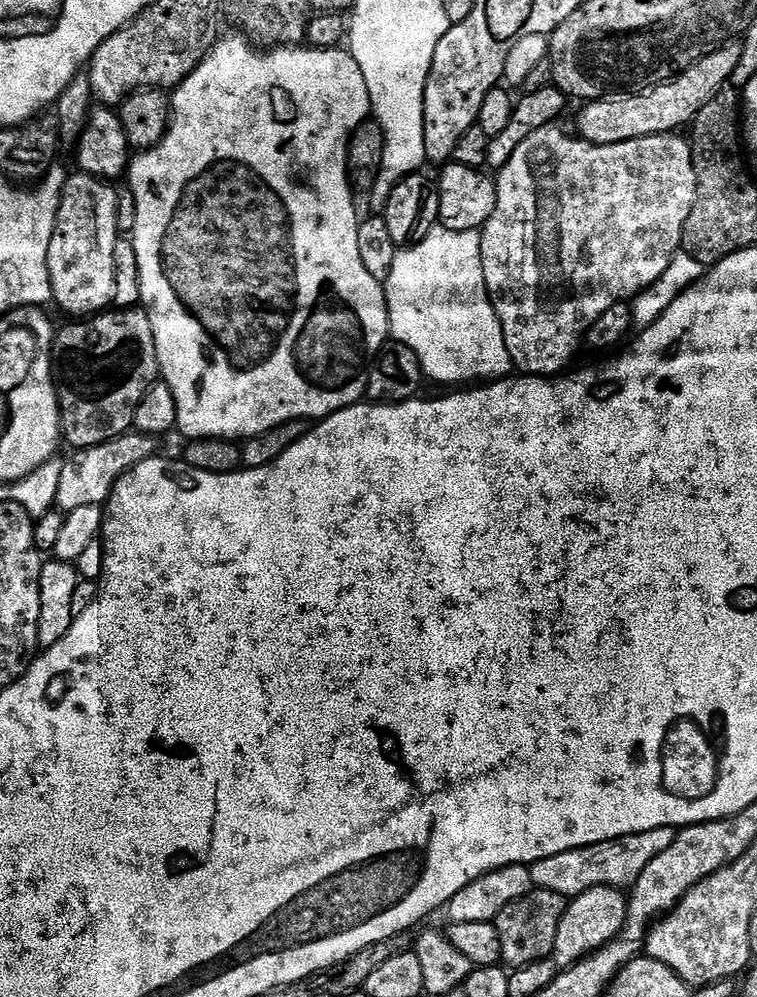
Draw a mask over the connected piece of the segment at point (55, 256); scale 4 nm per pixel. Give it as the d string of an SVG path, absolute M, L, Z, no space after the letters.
M87 174L69 175L61 194L57 221L49 246L49 274L52 300L72 318L91 318L107 309L114 298L114 242L118 239L116 214L119 200L116 189L107 180Z

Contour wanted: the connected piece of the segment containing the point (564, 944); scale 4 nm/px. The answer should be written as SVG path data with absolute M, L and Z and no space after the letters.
M594 886L571 897L568 909L562 914L562 922L558 922L558 934L554 934L554 950L550 959L557 969L563 970L571 968L598 949L605 948L624 928L627 913L628 902L625 893L619 888Z

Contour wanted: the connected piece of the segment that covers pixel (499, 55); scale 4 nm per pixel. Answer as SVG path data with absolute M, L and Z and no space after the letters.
M477 4L470 18L451 25L442 42L438 42L438 50L434 50L434 62L425 88L424 145L426 157L431 163L433 160L436 166L440 166L451 161L454 146L458 146L458 138L462 138L466 130L477 127L476 119L478 110L482 110L482 101L492 88L503 81L507 53L505 46L492 38L488 28L485 28L484 12Z

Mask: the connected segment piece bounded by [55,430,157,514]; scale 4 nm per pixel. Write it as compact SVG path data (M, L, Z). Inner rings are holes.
M129 430L123 436L102 442L93 448L73 451L73 456L63 461L55 507L67 514L82 510L82 506L107 505L108 497L116 489L116 481L134 466L138 466L138 462L150 459L157 451L156 444L153 437Z

